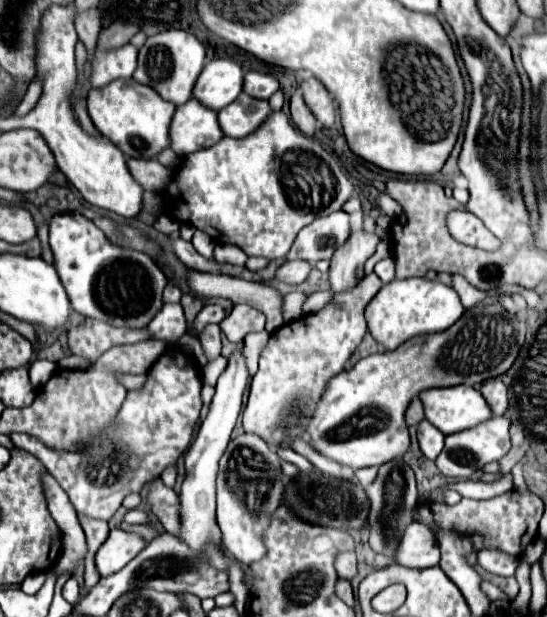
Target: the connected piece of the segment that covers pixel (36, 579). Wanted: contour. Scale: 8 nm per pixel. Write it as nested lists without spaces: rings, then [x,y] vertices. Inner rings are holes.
[[[38,572],[30,574],[30,576],[20,584],[20,588],[22,588],[26,594],[36,594],[36,592],[42,588],[44,582],[46,582],[46,574],[44,574],[44,572]]]

